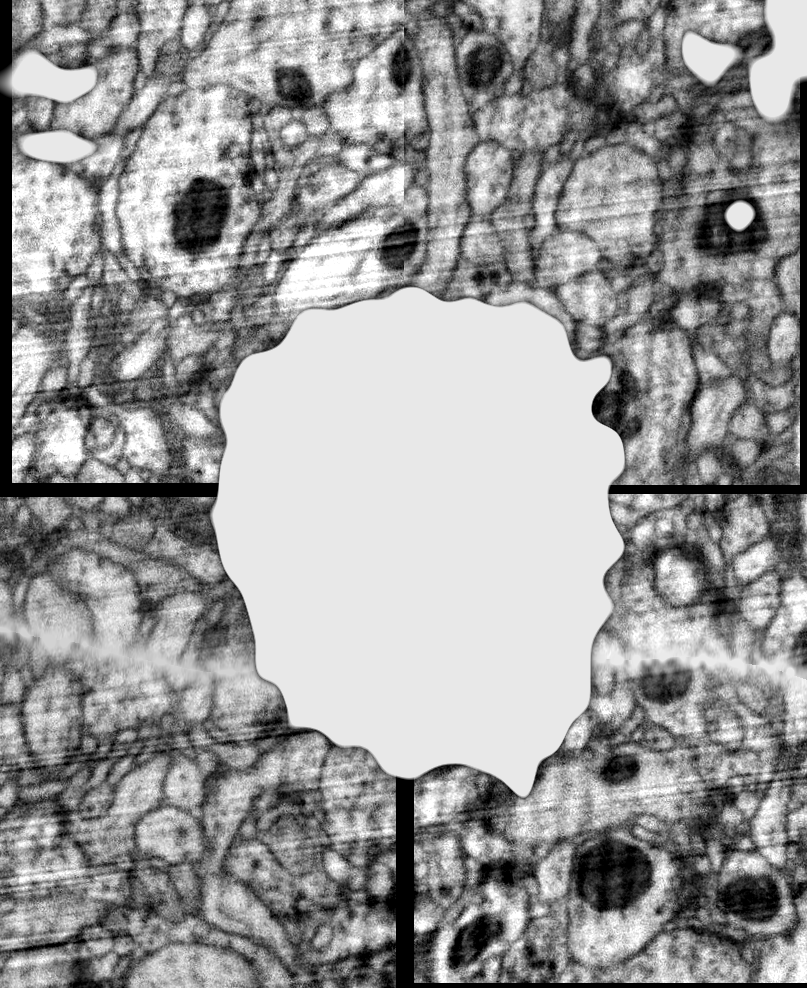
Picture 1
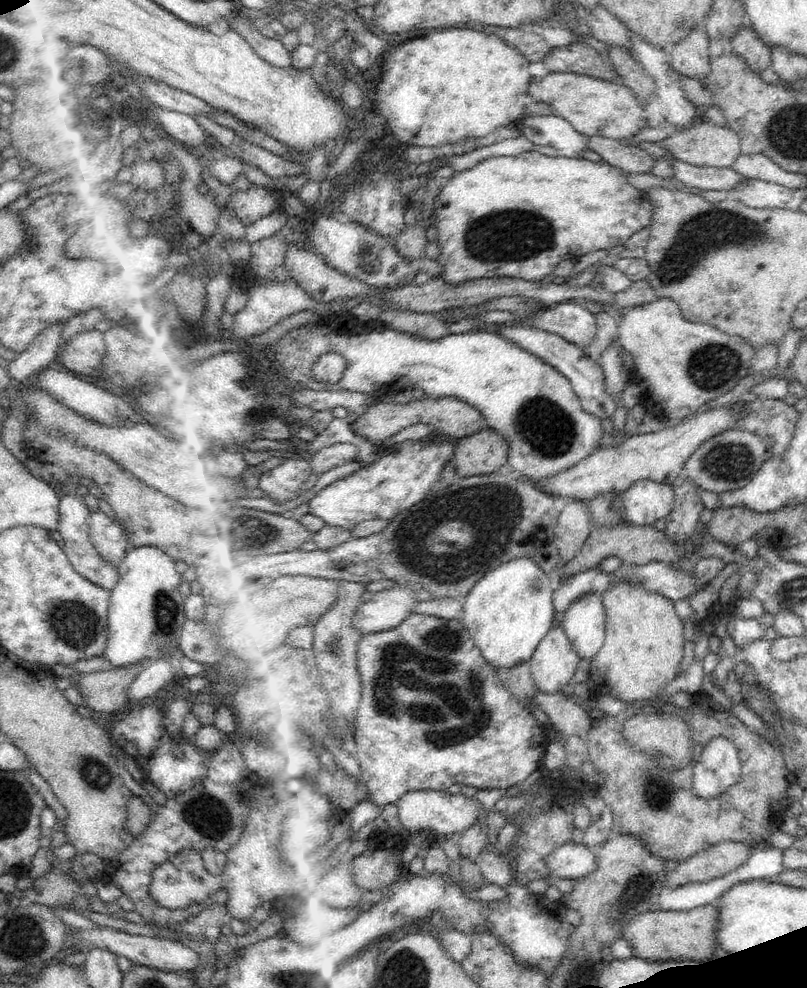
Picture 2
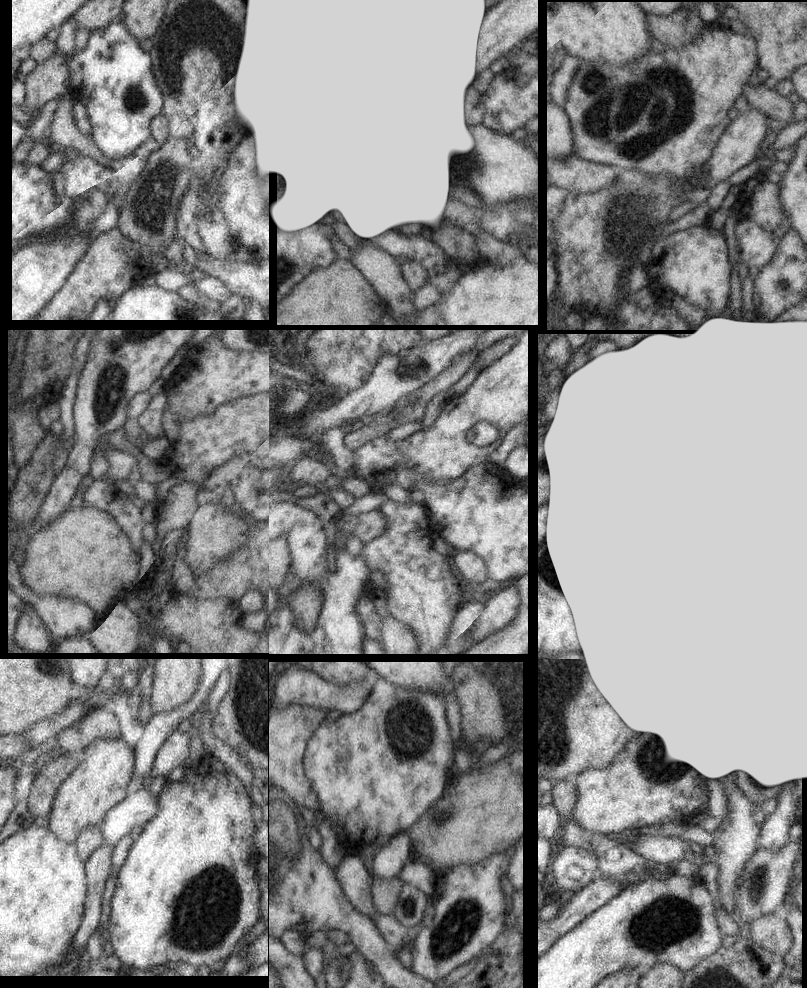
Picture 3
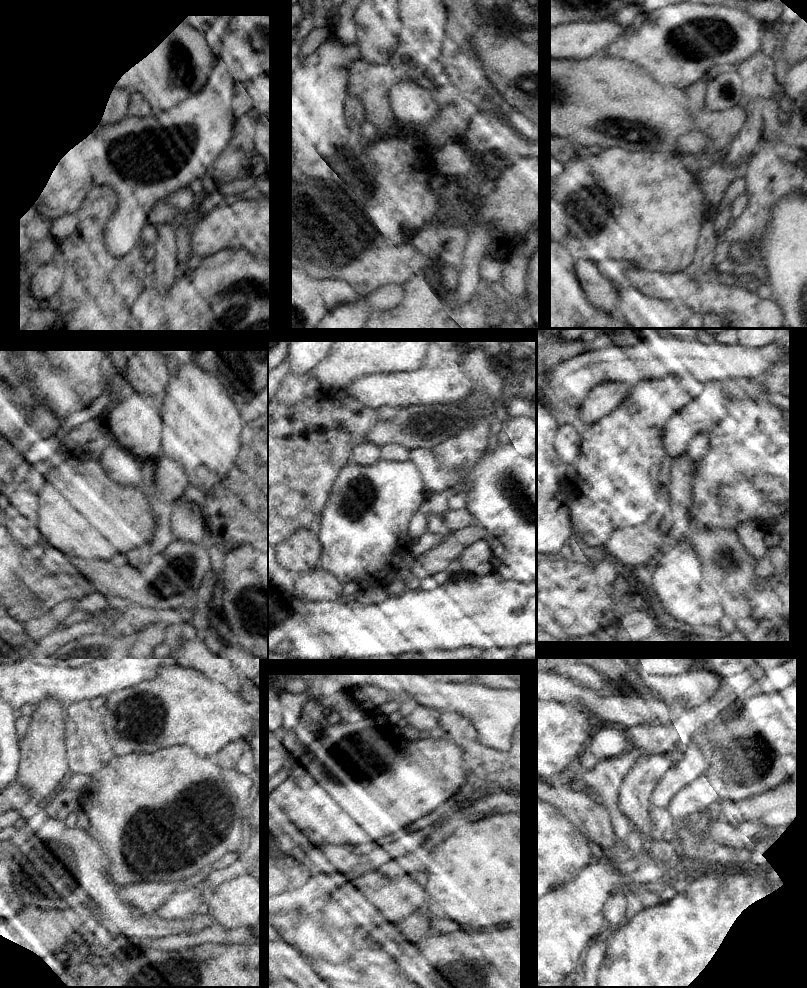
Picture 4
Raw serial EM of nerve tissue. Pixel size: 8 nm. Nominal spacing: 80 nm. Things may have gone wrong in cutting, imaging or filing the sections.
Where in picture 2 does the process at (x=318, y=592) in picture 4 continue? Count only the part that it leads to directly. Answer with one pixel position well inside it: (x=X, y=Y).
(x=382, y=422)

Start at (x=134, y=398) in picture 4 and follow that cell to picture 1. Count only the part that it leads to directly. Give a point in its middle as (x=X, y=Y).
(x=590, y=300)

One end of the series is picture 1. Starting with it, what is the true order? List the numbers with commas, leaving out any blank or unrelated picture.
1, 2, 3, 4

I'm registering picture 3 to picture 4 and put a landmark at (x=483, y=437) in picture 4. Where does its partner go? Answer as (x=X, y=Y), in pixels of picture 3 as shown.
(x=122, y=194)

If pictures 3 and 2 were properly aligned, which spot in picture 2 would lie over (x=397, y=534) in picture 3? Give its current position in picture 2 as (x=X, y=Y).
(x=181, y=313)

